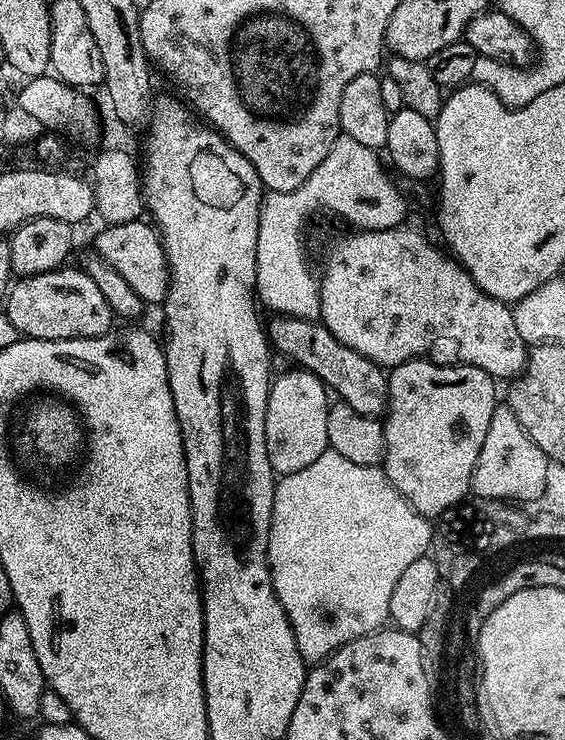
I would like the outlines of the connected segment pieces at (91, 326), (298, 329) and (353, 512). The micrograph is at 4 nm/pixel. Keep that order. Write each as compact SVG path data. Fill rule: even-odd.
M61 266L33 276L21 276L6 293L6 313L29 340L98 338L113 331L114 317L102 290L79 267Z
M273 315L272 321L267 321L266 331L271 347L276 348L284 356L293 360L293 365L299 366L303 371L313 372L324 383L329 393L336 392L339 399L346 405L358 410L358 414L366 414L377 418L385 415L388 407L388 378L385 369L358 354L358 350L350 350L334 334L330 334L323 322L313 322L294 318L293 316Z
M331 450L318 454L318 458L310 462L310 466L305 466L302 470L294 470L294 474L286 474L277 479L268 535L268 569L272 575L272 585L278 602L282 602L288 621L292 623L296 645L305 661L319 662L330 655L335 648L343 646L347 640L352 640L355 636L364 636L367 632L375 632L389 619L390 594L394 594L394 586L398 578L402 578L406 566L410 566L410 562L418 562L418 558L425 556L431 549L432 529L433 525L429 517L418 515L406 502L406 498L402 498L402 494L394 490L394 486L386 478L383 467L358 466L358 462L350 462L347 458L342 458L342 454Z

